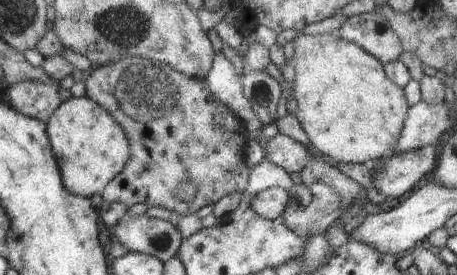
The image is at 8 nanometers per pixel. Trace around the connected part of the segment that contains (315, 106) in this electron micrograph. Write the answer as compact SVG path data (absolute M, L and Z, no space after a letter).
M302 32L292 41L295 53L290 62L295 71L292 88L299 107L297 117L313 146L338 163L370 165L377 160L390 159L396 153L410 104L403 89L388 78L383 62L358 44L344 40L339 33L305 35Z

